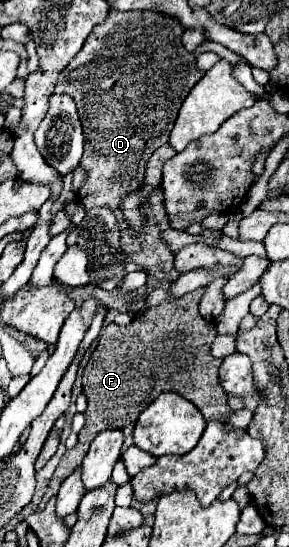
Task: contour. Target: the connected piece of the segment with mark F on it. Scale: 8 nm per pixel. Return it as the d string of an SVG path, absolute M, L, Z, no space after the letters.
M204 288L188 292L156 308L148 308L144 314L134 316L124 328L114 322L102 328L98 344L82 374L82 390L88 398L88 408L84 412L86 424L78 434L78 444L62 456L42 502L56 496L62 480L80 466L98 432L120 430L134 424L146 406L162 392L176 392L188 398L206 420L228 420L232 410L218 384L218 368L222 360L210 354L210 344L218 332L216 324L202 318L198 312L202 294Z

